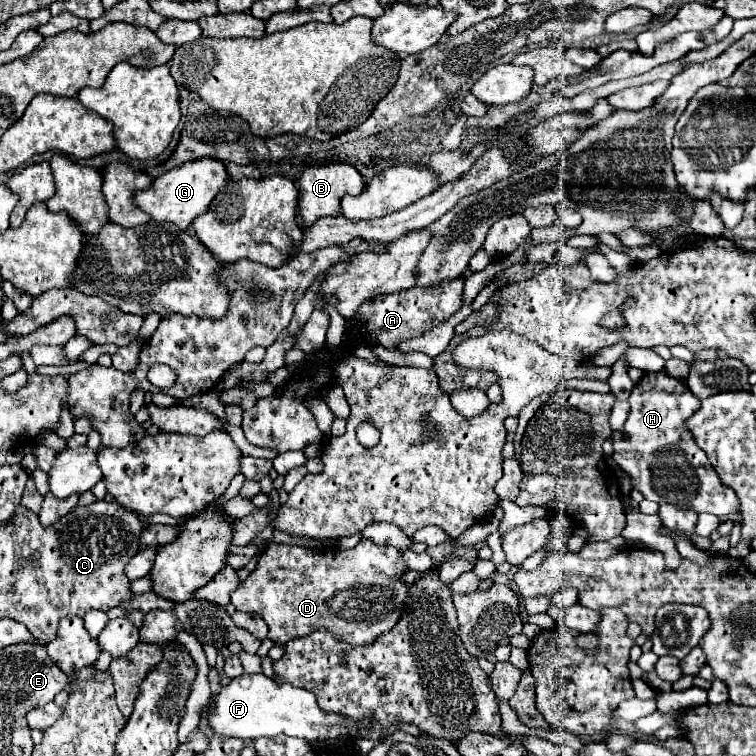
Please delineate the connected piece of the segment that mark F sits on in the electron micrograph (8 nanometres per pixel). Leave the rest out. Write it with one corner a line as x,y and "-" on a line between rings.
264,673
240,675
232,679
228,685
220,689
220,693
212,697
210,705
206,705
200,711
200,717
204,717
210,729
214,731
214,735
220,737
258,739
258,737
274,737
278,733
286,733
322,747
328,743
338,743
342,739
368,735
366,731
368,719
356,723
344,715
324,713
316,705
316,697
310,691
292,685
276,685

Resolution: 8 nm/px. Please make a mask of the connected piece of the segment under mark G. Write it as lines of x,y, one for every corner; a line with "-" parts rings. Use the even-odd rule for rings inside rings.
196,159
190,163
184,163
182,167
176,167
174,171
168,171
160,175
150,189
136,191
134,199
136,205
146,211
156,221
170,221
178,225
180,229
188,229
188,225
194,221
194,217
208,211
214,197
230,183
230,175
224,167
224,163
216,159

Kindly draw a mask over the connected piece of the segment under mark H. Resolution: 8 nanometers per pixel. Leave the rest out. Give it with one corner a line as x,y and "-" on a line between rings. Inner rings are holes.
646,373
636,385
630,395
630,417
624,423
620,431
612,433
614,441
614,461
618,467
632,477
632,485
650,501
656,503
672,503
678,507
694,509
696,513
712,513
716,517
724,517
730,513
740,511
740,499
738,495
720,481
718,473
712,469
712,465
706,459
706,453
698,449
692,433
686,427
686,419
698,411
698,397
686,387
684,381
668,377
666,373

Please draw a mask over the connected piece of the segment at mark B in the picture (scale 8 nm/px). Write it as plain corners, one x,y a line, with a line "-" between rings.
332,163
332,165
320,165
320,167
308,167
298,179
300,189
300,201
298,201
298,225
310,227
320,217
336,217
342,213
340,201
346,195
360,195
364,189
364,177
348,163

